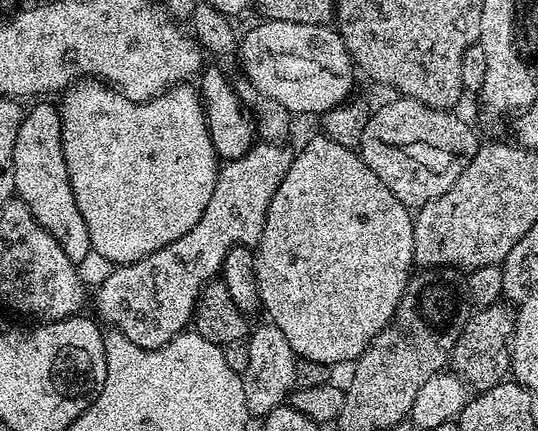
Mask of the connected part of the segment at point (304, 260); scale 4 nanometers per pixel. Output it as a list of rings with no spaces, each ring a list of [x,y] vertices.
[[[316,134],[313,140],[305,142],[301,152],[297,151],[293,155],[290,170],[286,170],[286,178],[282,178],[282,186],[278,186],[278,190],[274,190],[274,198],[268,204],[266,226],[262,230],[260,243],[255,245],[254,251],[256,253],[260,307],[265,313],[268,311],[267,319],[274,326],[278,326],[278,330],[282,330],[286,342],[290,342],[292,351],[299,359],[322,362],[329,366],[344,363],[347,365],[363,354],[364,349],[371,344],[377,334],[392,321],[392,315],[396,312],[398,302],[408,288],[408,278],[414,272],[413,219],[414,216],[410,209],[402,202],[398,202],[398,198],[394,198],[394,194],[390,194],[390,190],[386,190],[386,186],[382,186],[382,178],[378,178],[378,174],[374,174],[374,170],[370,170],[370,166],[366,166],[359,151],[346,146],[338,146],[338,142],[330,142],[330,138],[326,138],[323,134]]]

